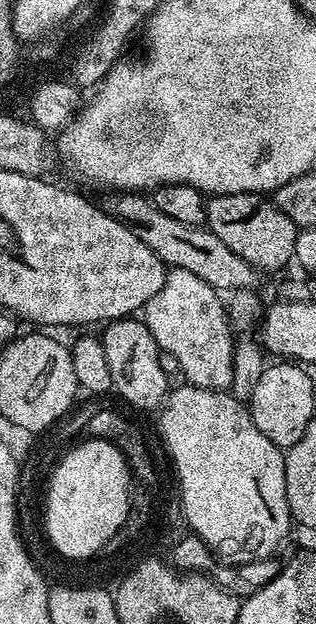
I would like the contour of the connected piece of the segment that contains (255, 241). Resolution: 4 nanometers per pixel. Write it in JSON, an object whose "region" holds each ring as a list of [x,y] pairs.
{"region":[[[235,193],[234,195],[212,195],[206,201],[206,227],[234,255],[246,259],[257,271],[272,273],[293,264],[296,252],[294,243],[298,232],[290,215],[282,215],[278,207],[263,193]]]}

